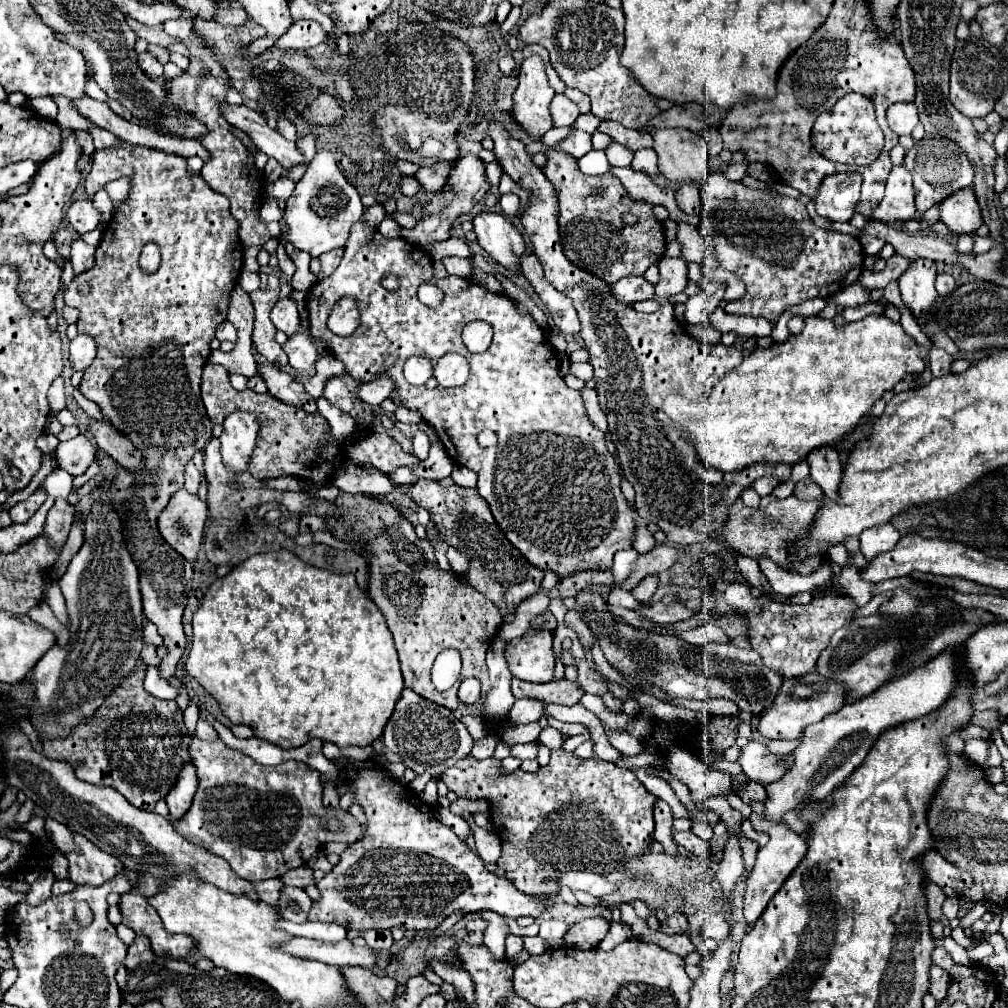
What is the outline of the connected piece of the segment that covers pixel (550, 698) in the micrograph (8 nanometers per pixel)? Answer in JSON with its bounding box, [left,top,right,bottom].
[511,678,585,706]

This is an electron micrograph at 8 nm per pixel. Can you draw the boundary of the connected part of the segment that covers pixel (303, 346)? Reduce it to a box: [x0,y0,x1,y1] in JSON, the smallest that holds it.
[283,324,317,370]

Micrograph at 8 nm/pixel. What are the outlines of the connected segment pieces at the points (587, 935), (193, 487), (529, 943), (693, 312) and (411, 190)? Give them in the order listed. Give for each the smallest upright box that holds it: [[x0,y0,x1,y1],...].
[[565,918,609,948],[185,462,201,494],[523,936,547,956],[683,280,727,324],[401,176,421,198]]

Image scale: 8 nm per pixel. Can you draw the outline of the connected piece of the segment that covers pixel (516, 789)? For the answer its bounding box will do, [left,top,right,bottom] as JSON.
[441,748,657,894]

